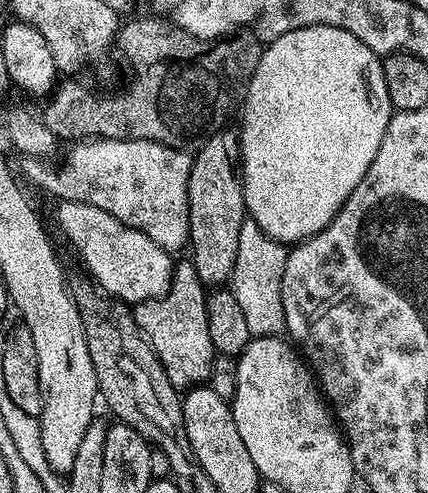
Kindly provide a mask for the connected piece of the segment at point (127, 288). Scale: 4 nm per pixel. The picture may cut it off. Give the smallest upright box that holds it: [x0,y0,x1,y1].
[56,201,174,307]

